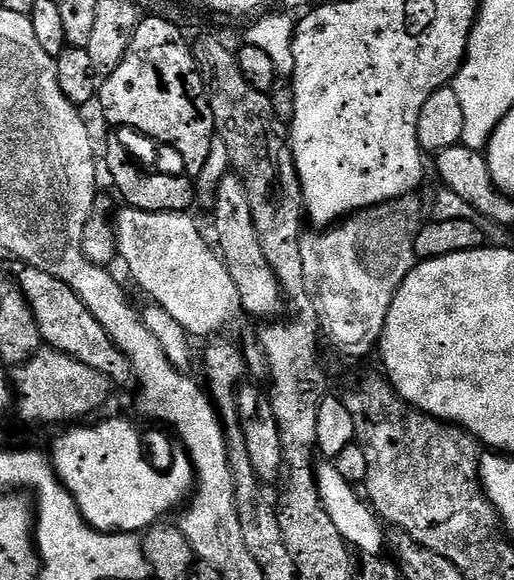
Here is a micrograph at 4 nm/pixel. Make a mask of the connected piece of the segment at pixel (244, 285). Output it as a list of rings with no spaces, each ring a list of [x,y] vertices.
[[[227,172],[214,190],[214,234],[218,237],[216,249],[222,263],[228,268],[228,276],[232,276],[232,284],[236,284],[236,292],[240,292],[243,311],[261,320],[277,319],[284,303],[282,285],[264,260],[260,236],[256,236],[256,224],[252,220],[252,204],[248,204],[246,186],[233,172]]]

